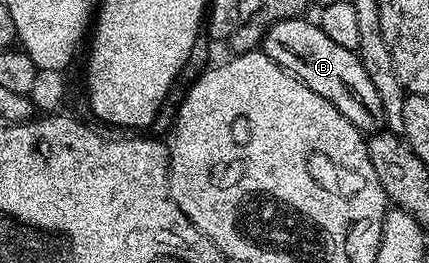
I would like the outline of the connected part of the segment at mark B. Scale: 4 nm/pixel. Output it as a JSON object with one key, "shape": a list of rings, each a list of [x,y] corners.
{"shape":[[[313,19],[276,22],[264,34],[260,51],[272,58],[276,66],[304,82],[308,90],[316,90],[320,98],[332,102],[332,106],[336,106],[336,110],[340,110],[340,114],[344,114],[344,118],[348,118],[348,122],[352,122],[352,126],[362,133],[373,134],[386,128],[384,108],[380,106],[376,86],[372,86],[368,70],[364,70],[357,51],[340,46],[340,42],[332,42],[332,38],[328,38],[328,34],[324,34],[324,30]]]}

